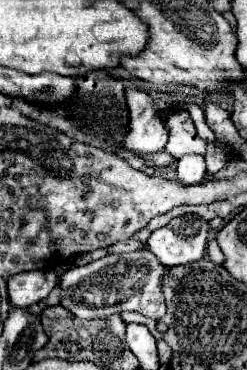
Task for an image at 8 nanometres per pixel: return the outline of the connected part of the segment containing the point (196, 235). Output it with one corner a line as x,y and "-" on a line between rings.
180,214
148,238
148,250
152,250
164,266
196,262
206,254
206,248
208,222
196,214

